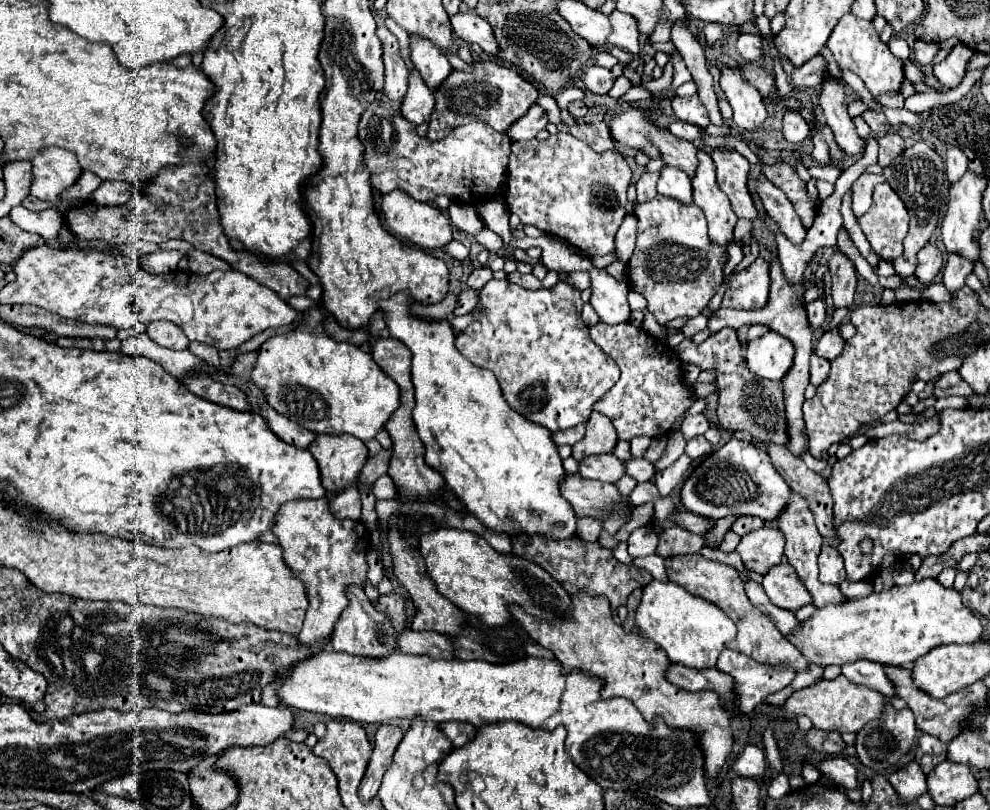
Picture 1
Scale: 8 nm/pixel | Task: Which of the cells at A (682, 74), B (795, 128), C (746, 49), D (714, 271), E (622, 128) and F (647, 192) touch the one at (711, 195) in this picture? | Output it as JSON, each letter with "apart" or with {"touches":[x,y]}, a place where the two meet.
{"A":"apart","B":"apart","C":"apart","D":{"touches":[707,227]},"E":{"touches":[698,162]},"F":"apart"}

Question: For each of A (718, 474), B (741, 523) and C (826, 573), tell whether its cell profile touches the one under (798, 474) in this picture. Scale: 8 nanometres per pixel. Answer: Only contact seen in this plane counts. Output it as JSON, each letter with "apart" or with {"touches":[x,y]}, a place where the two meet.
{"A":{"touches":[776,468]},"B":"apart","C":{"touches":[830,544]}}

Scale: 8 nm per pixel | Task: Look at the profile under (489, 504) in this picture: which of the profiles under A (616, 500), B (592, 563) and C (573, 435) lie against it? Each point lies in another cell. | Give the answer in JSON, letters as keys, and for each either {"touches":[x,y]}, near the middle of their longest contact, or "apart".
{"A":{"touches":[561,490]},"B":{"touches":[544,536]},"C":{"touches":[553,441]}}

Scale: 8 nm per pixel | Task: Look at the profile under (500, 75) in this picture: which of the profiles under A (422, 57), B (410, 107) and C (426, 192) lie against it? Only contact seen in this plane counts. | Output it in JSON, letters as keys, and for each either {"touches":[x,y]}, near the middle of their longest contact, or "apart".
{"A":{"touches":[444,80]},"B":{"touches":[434,107]},"C":{"touches":[464,124]}}

